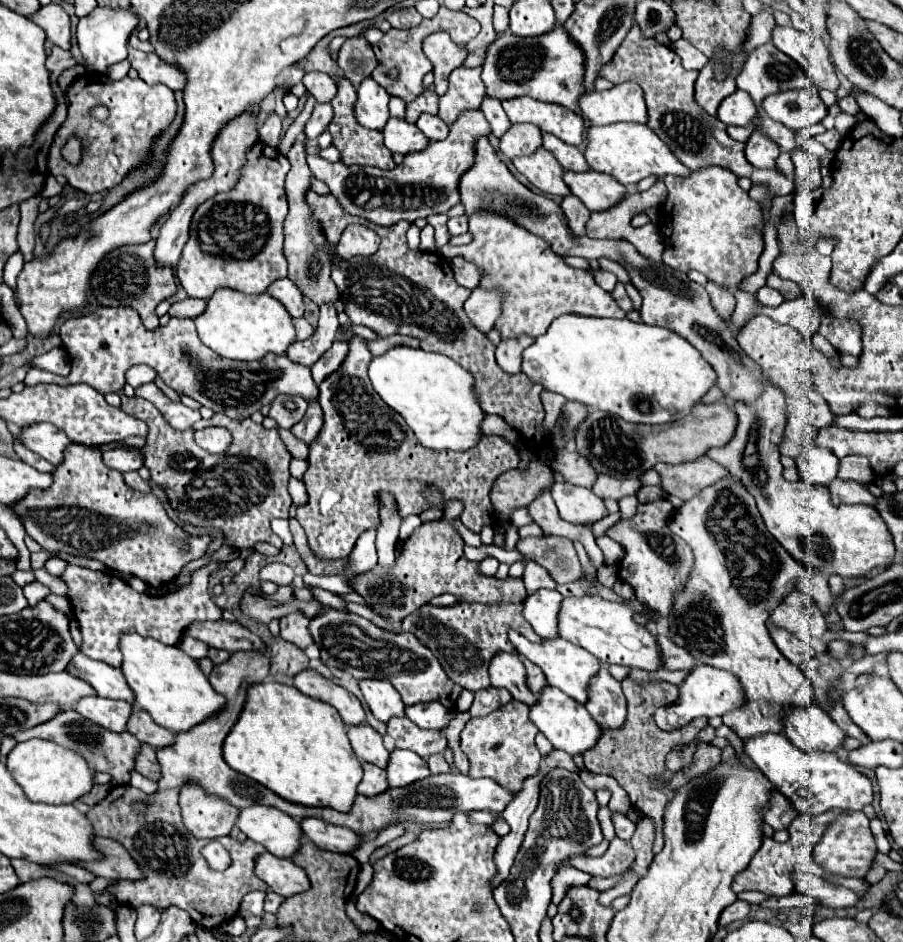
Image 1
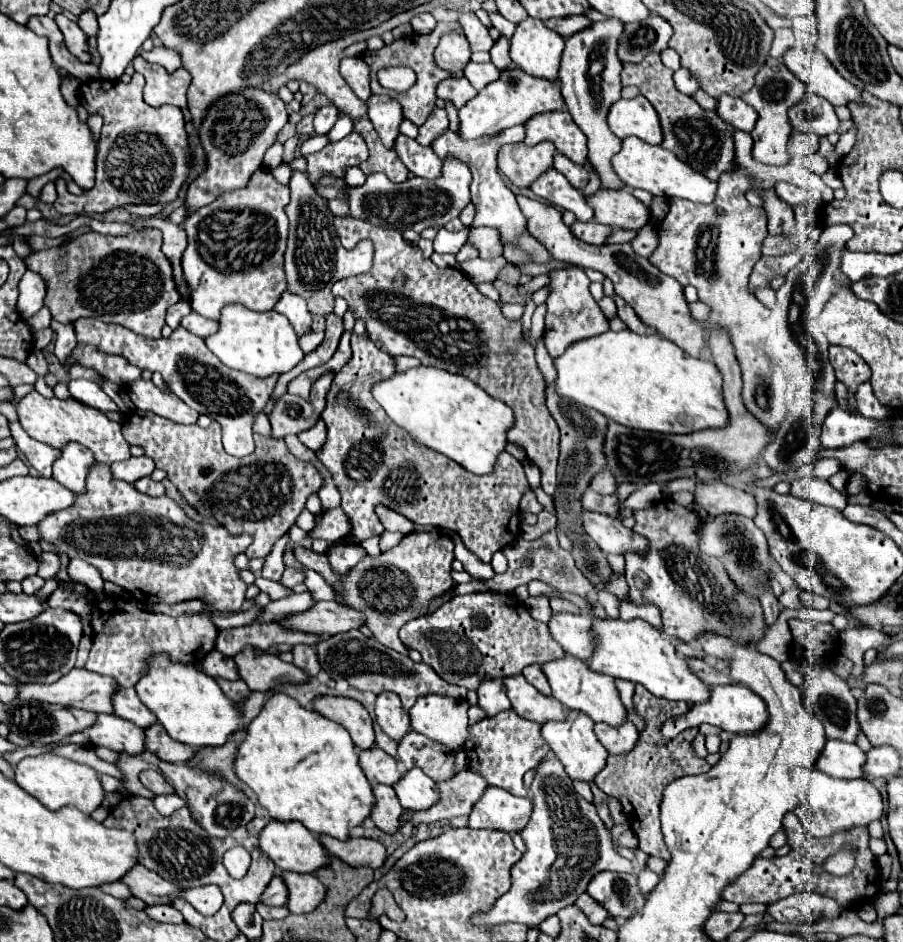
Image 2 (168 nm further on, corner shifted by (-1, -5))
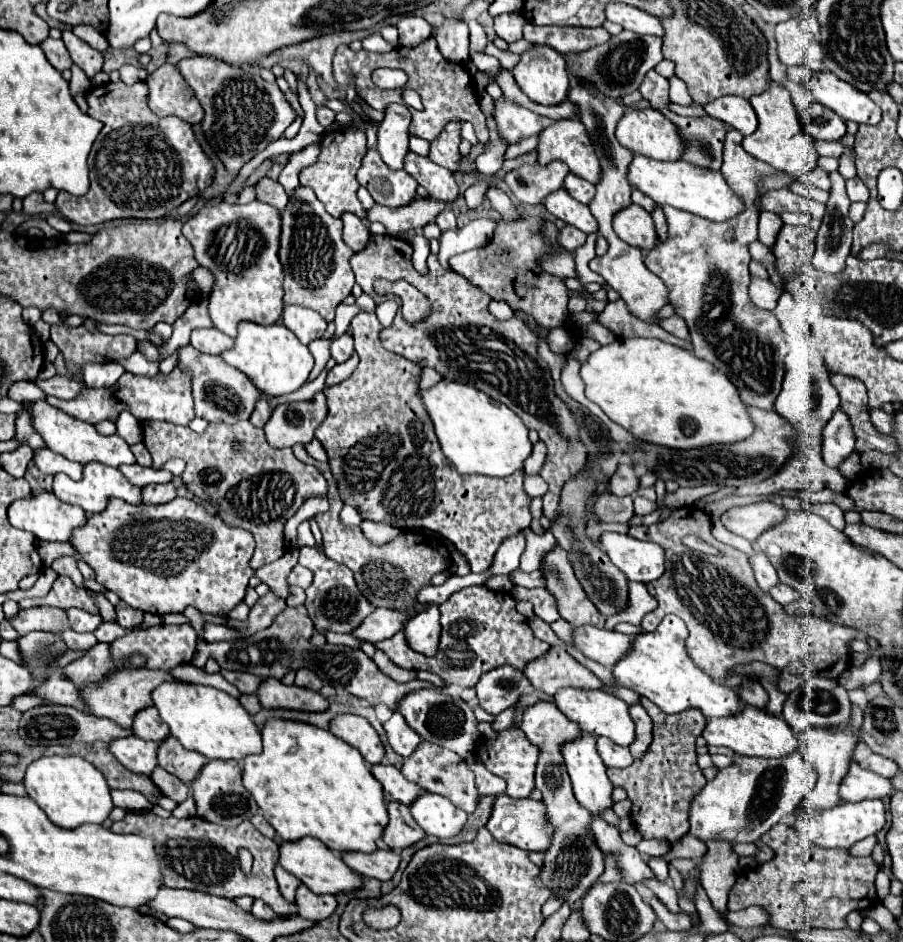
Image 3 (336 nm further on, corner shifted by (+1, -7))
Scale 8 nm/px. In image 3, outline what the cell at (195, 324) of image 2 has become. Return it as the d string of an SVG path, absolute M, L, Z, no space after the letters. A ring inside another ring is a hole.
M206 327L194 329L192 337L190 337L190 343L194 347L198 347L198 351L210 353L210 355L220 355L224 349L232 347L232 339L226 337L226 335L222 335L214 327L210 327L210 329L206 329Z

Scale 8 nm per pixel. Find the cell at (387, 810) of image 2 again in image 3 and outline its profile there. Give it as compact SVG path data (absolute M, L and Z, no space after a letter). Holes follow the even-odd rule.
M398 801L388 803L388 825L382 833L382 841L392 849L410 847L412 843L420 841L426 833L416 825L406 805Z

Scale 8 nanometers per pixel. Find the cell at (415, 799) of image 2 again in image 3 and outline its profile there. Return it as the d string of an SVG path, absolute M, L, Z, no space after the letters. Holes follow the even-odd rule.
M422 793L422 797L410 807L410 813L428 835L442 839L458 835L466 823L466 813L438 793Z

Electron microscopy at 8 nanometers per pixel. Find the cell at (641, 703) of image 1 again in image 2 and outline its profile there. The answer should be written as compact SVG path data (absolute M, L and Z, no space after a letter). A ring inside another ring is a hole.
M636 685L636 693L634 693L634 705L638 709L638 715L646 721L646 729L640 733L640 739L636 743L636 747L628 753L628 755L616 755L616 757L608 757L606 767L596 775L596 785L610 797L618 799L624 807L624 815L630 821L632 831L638 835L640 839L640 849L646 855L652 857L662 857L662 859L670 859L670 851L662 839L662 831L660 831L660 821L658 821L658 811L660 811L660 803L662 803L662 793L664 787L684 775L698 775L698 773L706 773L710 769L710 765L696 757L696 753L692 751L692 741L698 735L698 729L688 729L682 731L678 737L674 739L666 739L660 729L662 725L672 717L672 703L668 703L666 699L656 699L654 695L648 695L646 687Z

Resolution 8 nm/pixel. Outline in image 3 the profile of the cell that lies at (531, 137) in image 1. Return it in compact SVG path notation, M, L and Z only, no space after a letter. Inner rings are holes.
M552 161L550 165L520 165L504 175L504 183L512 195L530 205L538 205L544 197L562 187L568 169L562 161Z

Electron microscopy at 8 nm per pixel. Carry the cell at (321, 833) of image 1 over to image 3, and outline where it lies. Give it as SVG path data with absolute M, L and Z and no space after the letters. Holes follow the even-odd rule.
M376 849L374 853L340 853L340 857L352 871L366 877L376 877L378 881L388 881L400 865L398 851L390 849Z

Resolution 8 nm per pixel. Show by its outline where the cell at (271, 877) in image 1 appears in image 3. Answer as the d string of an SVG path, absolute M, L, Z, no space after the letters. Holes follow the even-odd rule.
M304 885L298 887L296 891L296 905L298 905L298 915L310 921L322 921L330 917L336 909L336 897L334 895L316 895L310 893Z

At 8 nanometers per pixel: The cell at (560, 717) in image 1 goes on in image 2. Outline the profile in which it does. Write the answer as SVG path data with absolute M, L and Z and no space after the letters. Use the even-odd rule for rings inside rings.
M568 711L568 719L564 723L546 723L542 725L542 737L548 741L550 749L556 753L556 757L562 761L568 777L572 781L584 781L592 783L594 777L604 769L608 751L600 745L600 741L594 735L594 723L580 715L580 711Z

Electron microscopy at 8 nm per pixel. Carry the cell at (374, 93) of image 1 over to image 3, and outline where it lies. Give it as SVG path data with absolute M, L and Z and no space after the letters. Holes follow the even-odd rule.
M390 103L378 127L378 153L390 169L402 169L402 159L408 153L410 111L406 105Z

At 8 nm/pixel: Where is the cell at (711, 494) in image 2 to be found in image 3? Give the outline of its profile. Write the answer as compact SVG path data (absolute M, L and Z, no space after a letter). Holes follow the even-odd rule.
M752 503L744 507L732 507L720 515L724 527L748 541L756 541L760 533L782 521L784 507L774 503Z

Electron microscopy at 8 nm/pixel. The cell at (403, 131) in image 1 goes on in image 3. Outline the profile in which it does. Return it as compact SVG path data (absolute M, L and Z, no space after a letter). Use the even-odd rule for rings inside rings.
M408 151L404 169L430 193L430 197L442 201L454 201L458 197L458 185L454 181L454 173L450 173L450 169L442 169L428 157Z

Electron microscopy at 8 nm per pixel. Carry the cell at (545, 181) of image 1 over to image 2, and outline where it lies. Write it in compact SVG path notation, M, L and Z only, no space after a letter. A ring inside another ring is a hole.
M552 169L552 171L548 171L548 175L540 177L532 185L532 191L538 197L552 203L554 207L572 211L578 221L590 221L594 217L594 211L586 203L586 197L578 189L574 189L568 183L568 179L564 179L564 175L560 175L556 169Z

